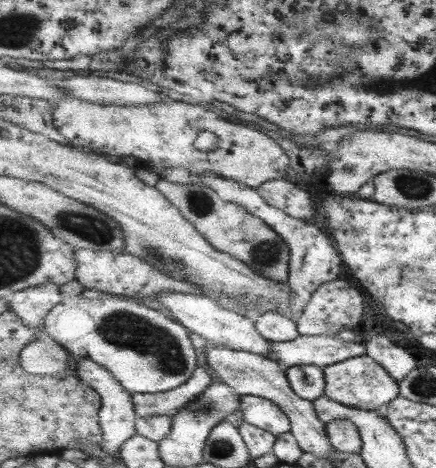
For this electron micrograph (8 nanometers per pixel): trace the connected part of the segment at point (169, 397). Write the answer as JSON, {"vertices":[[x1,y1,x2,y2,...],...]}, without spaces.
{"vertices":[[197,366,193,377,174,390,154,394,132,393,135,412,143,418,161,415,174,418,180,409,196,401,211,384,212,376,206,372,206,368]]}

